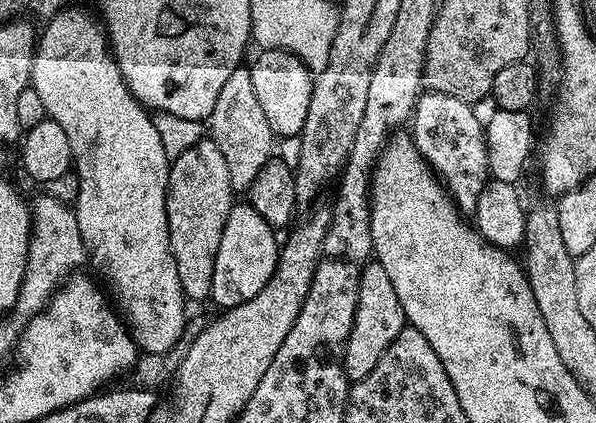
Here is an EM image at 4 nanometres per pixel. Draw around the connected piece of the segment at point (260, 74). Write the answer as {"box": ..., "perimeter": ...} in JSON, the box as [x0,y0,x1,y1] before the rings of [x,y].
{"box":[248,50,313,138],"perimeter":[[[261,50],[257,55],[248,71],[251,84],[255,84],[255,96],[259,96],[259,108],[267,112],[267,124],[271,124],[274,135],[282,134],[285,138],[300,135],[313,91],[311,71],[289,50]]]}

